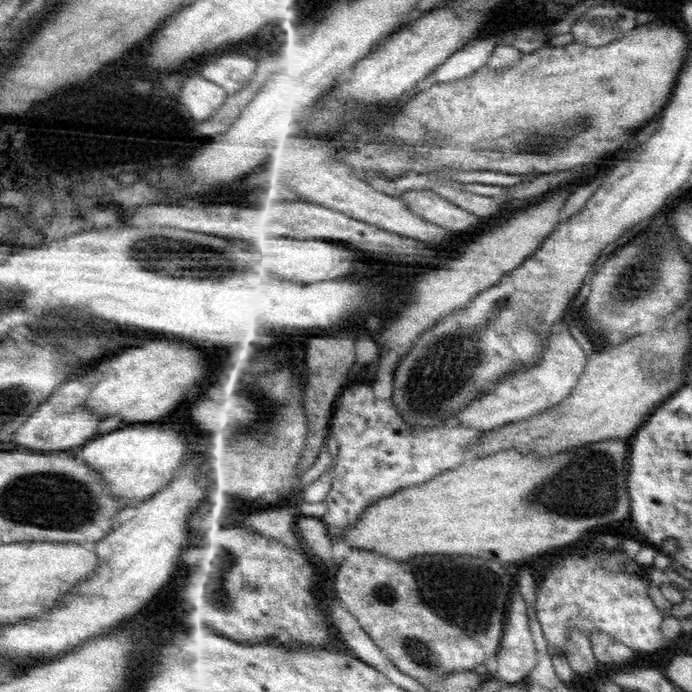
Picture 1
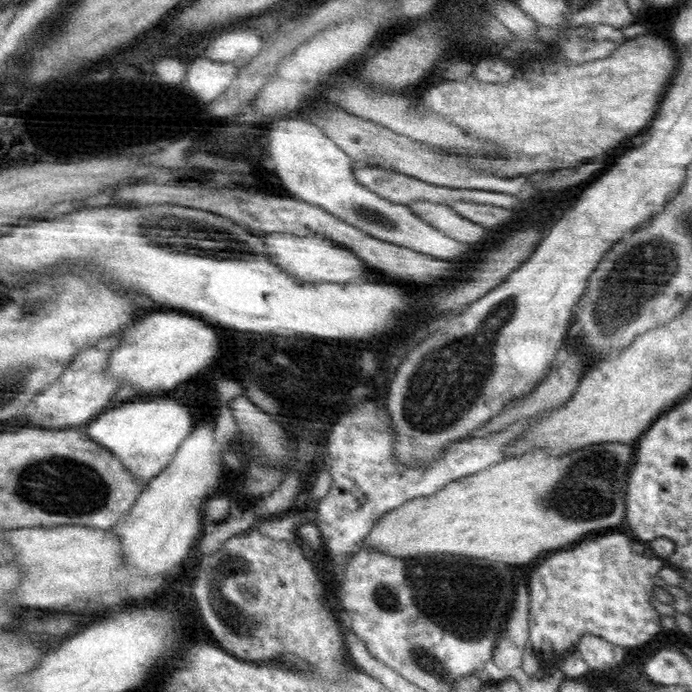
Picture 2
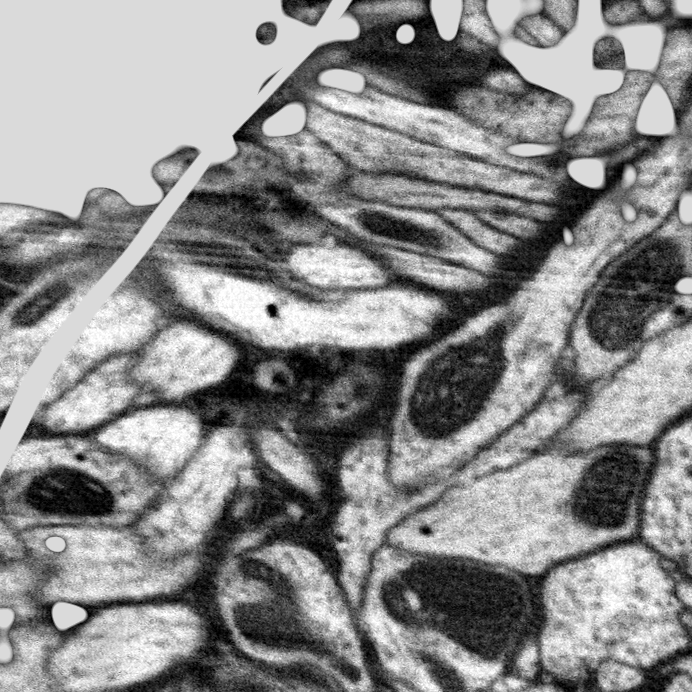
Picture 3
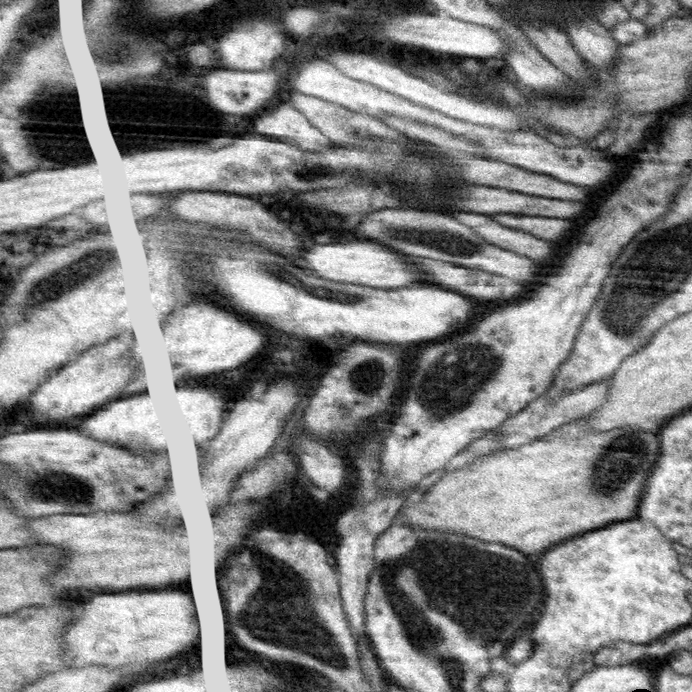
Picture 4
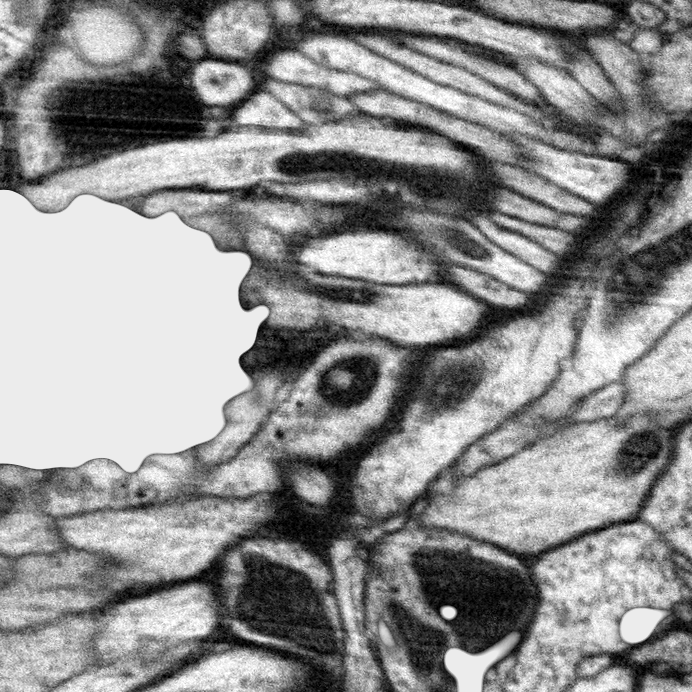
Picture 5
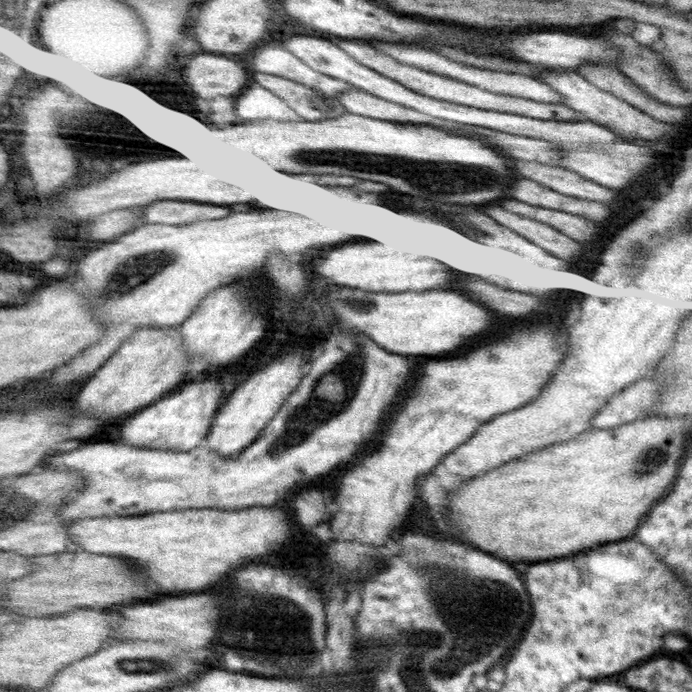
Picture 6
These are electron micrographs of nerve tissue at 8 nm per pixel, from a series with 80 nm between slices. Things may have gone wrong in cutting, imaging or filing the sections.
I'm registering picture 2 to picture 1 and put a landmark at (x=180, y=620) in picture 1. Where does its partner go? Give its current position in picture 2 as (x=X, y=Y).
(x=182, y=616)

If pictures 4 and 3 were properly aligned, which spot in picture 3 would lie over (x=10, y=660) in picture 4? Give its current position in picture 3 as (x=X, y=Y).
(x=20, y=675)

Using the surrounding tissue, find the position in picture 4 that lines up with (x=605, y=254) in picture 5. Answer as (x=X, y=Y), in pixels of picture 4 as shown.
(x=620, y=239)

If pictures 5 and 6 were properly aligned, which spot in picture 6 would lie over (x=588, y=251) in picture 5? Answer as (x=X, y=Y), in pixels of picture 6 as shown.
(x=593, y=232)

